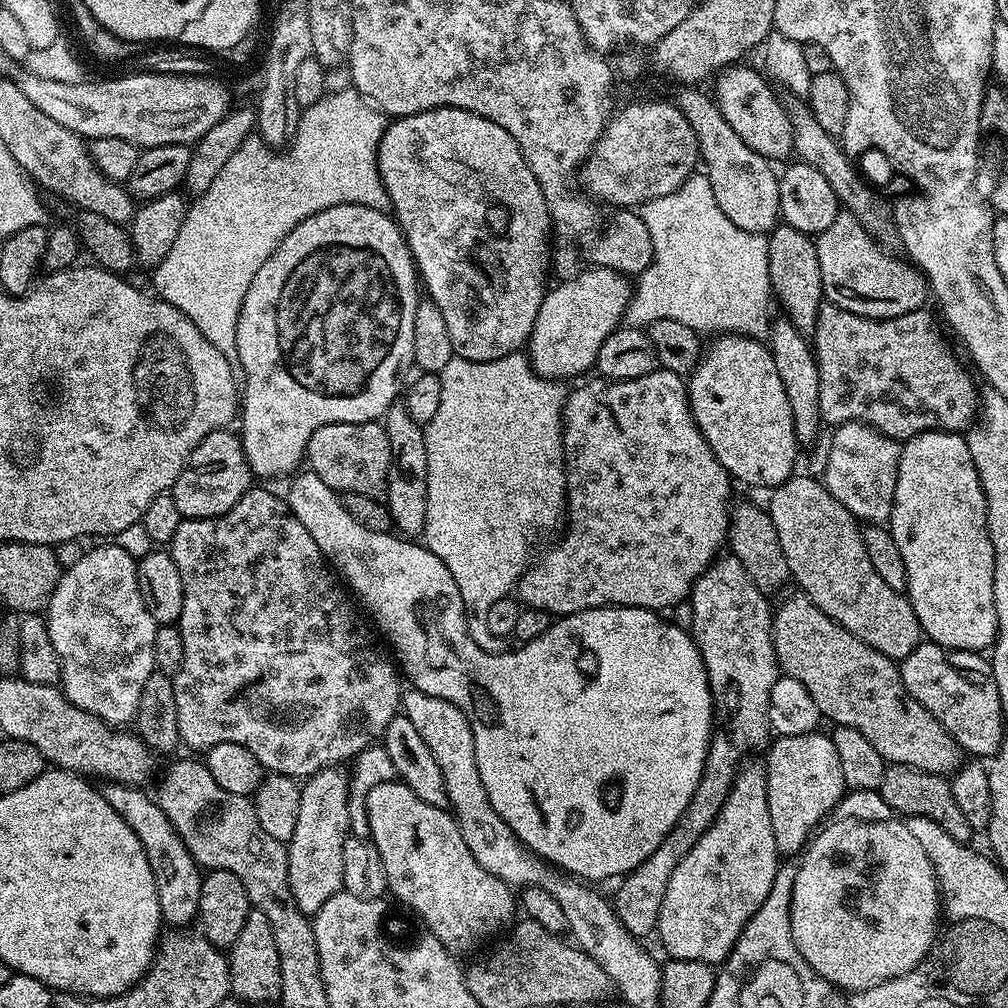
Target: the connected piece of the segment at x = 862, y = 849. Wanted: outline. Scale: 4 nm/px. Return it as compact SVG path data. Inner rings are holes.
M836 818L825 823L813 835L810 843L805 847L799 857L800 869L795 869L792 877L792 901L790 902L790 924L792 926L792 937L802 954L802 958L815 972L826 982L832 984L834 976L858 976L858 988L863 986L874 986L875 983L885 981L886 978L898 978L910 970L918 967L925 958L932 945L938 939L938 929L942 924L942 901L940 898L940 882L936 879L936 871L932 869L930 858L924 848L914 838L914 834L908 828L907 823L899 819L889 818L887 820L857 820L855 818Z

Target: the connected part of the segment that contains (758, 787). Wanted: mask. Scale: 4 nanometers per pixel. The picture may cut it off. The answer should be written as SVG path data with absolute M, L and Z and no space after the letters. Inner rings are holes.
M745 763L741 767L726 798L726 806L722 806L710 830L698 838L694 850L690 850L690 854L678 862L674 874L670 874L666 895L662 897L662 910L658 914L655 935L660 936L661 946L673 960L693 960L713 966L723 964L734 950L748 920L754 918L774 886L778 853L774 842L774 826L770 826L770 802L766 802L765 765L752 763Z

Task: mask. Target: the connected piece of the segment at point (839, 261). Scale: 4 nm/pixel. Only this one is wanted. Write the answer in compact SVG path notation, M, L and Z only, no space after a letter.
M841 210L834 222L819 232L815 242L827 303L842 306L842 310L850 310L850 314L869 316L875 320L910 314L925 307L924 299L929 299L930 289L924 273L907 259L899 260L883 252L880 249L883 247L872 239L865 221L859 220L853 212Z

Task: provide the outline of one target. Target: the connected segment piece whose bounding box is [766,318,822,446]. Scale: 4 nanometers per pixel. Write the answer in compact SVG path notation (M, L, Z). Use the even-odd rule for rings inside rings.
M787 318L771 321L766 343L774 358L774 366L782 378L782 386L786 386L786 398L790 401L790 410L794 418L794 434L797 445L811 446L822 433L820 419L820 403L818 402L818 362L813 345L805 333L794 326Z

